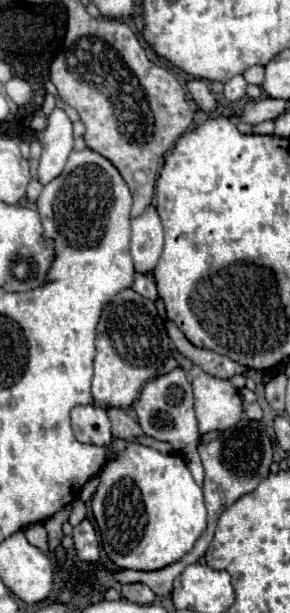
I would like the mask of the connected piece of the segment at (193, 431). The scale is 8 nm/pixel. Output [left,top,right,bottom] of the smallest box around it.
[136,368,204,486]

